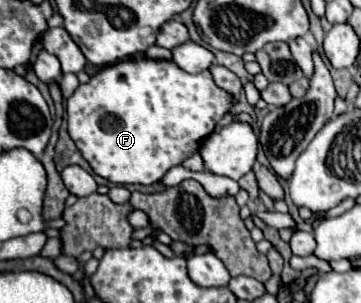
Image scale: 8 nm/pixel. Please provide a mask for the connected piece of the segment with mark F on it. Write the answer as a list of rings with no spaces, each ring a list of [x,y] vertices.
[[[133,58],[105,66],[87,84],[81,84],[73,92],[67,100],[67,128],[95,174],[113,184],[155,184],[169,168],[181,164],[199,148],[201,140],[211,134],[215,124],[231,110],[231,106],[229,94],[213,82],[209,70],[189,74],[167,60]]]

